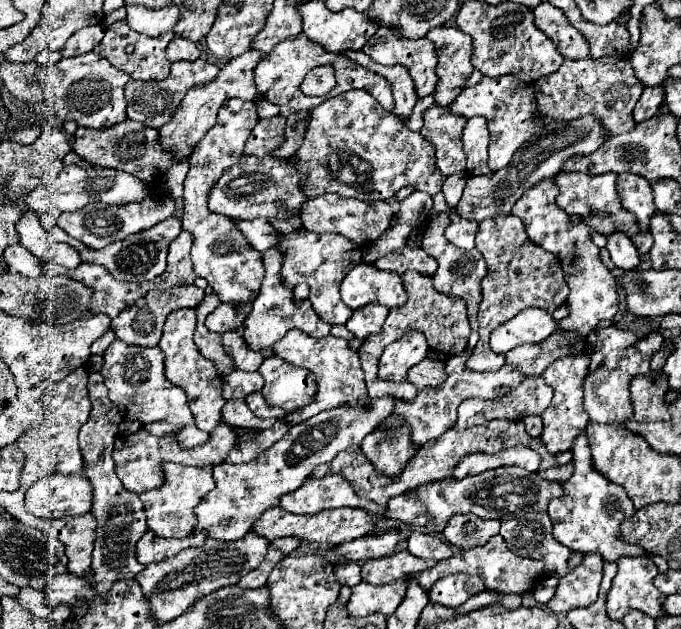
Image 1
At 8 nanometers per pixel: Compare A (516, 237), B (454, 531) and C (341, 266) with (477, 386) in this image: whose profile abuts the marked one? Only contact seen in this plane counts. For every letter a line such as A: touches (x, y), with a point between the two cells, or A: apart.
A: touches (480, 371)
B: apart
C: apart

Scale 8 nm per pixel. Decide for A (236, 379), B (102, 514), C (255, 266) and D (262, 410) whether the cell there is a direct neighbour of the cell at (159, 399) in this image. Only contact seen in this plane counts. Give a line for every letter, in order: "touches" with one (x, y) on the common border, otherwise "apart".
A: apart
B: touches (108, 396)
C: apart
D: apart

